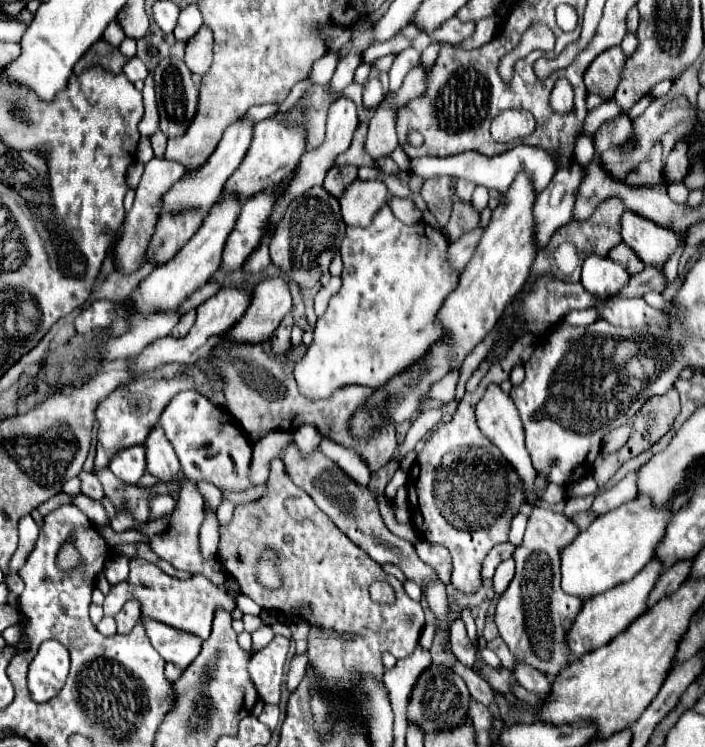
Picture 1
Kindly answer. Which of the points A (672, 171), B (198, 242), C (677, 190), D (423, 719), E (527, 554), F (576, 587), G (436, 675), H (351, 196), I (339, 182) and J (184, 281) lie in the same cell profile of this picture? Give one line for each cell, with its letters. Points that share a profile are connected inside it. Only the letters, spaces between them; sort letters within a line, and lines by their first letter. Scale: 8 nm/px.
A
B J
C
D G
E
F
H
I

